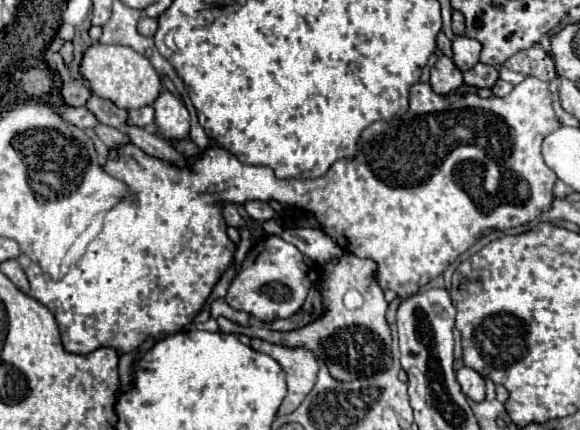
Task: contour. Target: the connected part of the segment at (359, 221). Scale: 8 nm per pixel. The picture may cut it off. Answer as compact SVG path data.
M526 77L510 95L488 99L472 93L454 93L448 101L444 95L434 93L430 83L416 83L410 91L408 115L404 115L402 121L380 121L366 127L360 137L358 157L352 161L336 161L328 173L318 179L278 179L270 167L242 163L218 145L186 159L184 167L148 155L136 161L118 149L110 149L102 169L120 179L130 193L106 213L104 227L88 245L86 253L70 265L60 281L50 279L28 255L20 255L18 263L28 275L30 295L54 313L62 343L70 353L86 355L106 345L126 353L148 337L184 329L200 311L222 273L232 265L236 247L226 233L228 227L222 219L222 205L244 205L248 199L274 199L282 205L310 211L342 251L378 263L374 275L382 291L392 289L400 299L408 299L418 293L420 287L442 275L458 255L468 251L486 233L528 223L550 207L556 173L544 163L540 145L544 135L556 131L556 127L560 127L560 121L552 109L548 83Z

